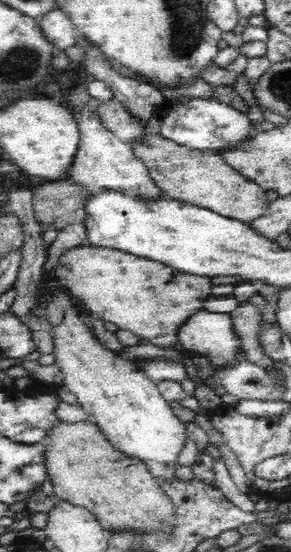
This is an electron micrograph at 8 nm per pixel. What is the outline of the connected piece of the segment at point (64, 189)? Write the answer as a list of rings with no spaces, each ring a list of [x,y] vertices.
[[[48,181],[34,190],[33,211],[41,230],[54,226],[64,230],[66,226],[82,223],[85,217],[83,200],[92,193],[84,185],[68,181]]]

